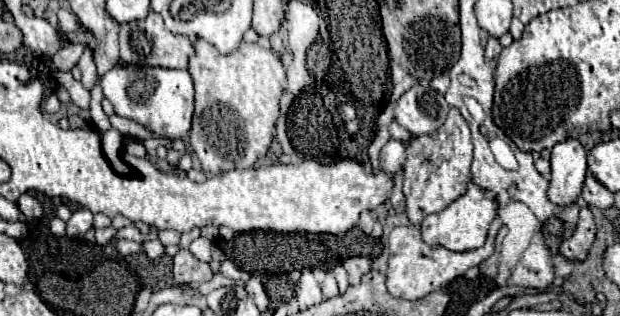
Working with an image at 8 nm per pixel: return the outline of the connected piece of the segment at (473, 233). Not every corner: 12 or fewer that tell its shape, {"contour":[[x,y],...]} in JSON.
{"contour":[[469,183],[463,197],[423,219],[433,249],[479,249],[497,201]]}

